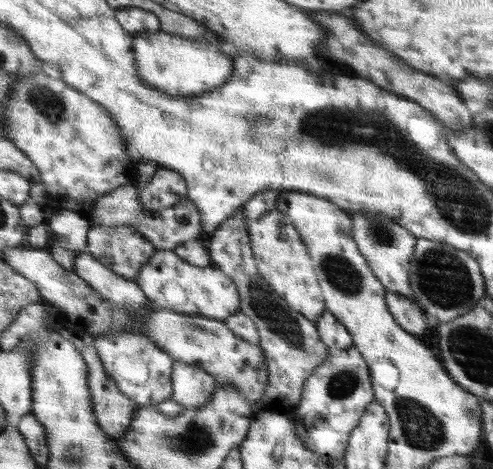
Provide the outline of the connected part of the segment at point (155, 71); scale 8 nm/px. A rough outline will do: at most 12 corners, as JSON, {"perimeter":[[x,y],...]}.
{"perimeter":[[134,35],[139,77],[175,97],[222,87],[234,61],[215,45]]}

